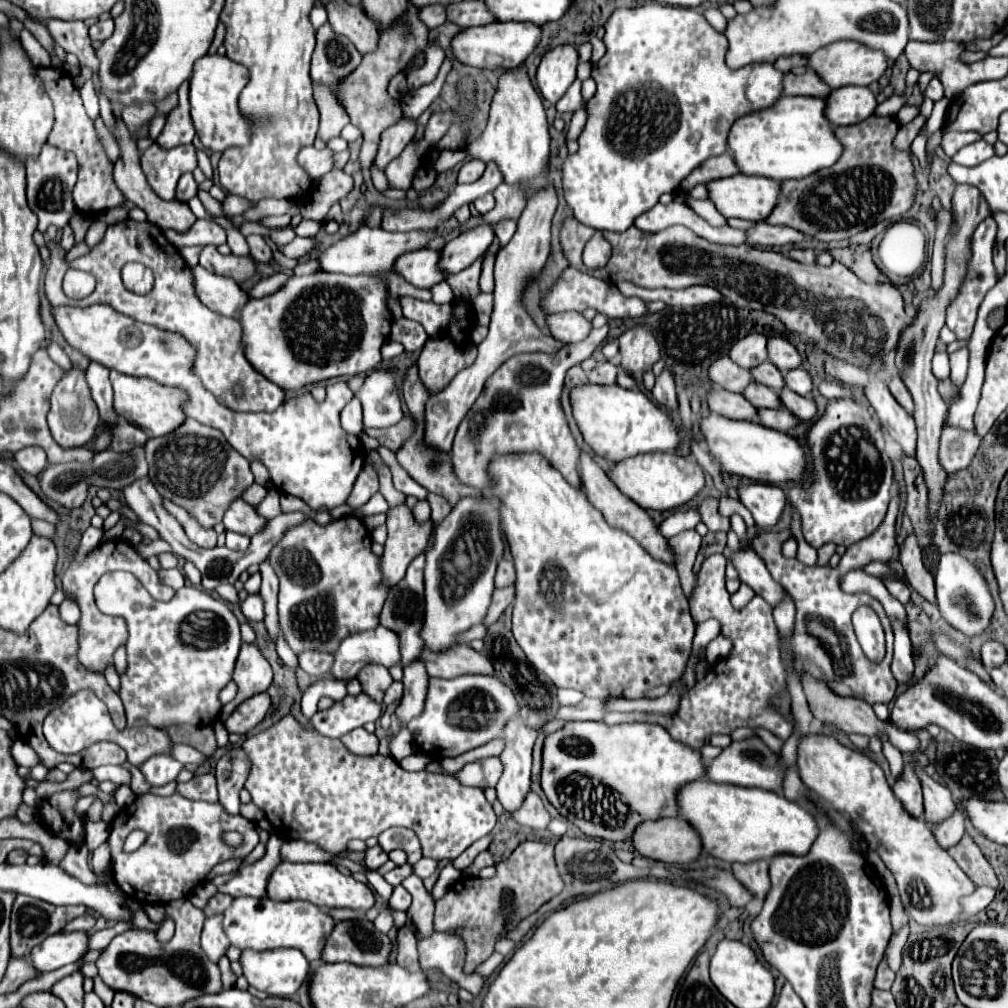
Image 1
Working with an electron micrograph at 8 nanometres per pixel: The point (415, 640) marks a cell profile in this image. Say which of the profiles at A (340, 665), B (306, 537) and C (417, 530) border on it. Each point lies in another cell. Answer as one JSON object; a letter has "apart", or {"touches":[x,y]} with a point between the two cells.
{"A":{"touches":[398,639]},"B":{"touches":[382,606]},"C":{"touches":[407,569]}}

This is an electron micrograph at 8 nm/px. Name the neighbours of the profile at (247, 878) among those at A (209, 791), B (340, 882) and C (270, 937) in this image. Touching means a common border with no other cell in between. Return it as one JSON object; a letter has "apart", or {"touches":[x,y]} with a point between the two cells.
{"A":"apart","B":{"touches":[269,877]},"C":{"touches":[250,896]}}

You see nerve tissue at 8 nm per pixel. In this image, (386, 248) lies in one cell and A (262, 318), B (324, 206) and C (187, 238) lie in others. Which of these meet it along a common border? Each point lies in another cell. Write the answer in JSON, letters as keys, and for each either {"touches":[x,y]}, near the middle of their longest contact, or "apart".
{"A":{"touches":[356,274]},"B":"apart","C":"apart"}

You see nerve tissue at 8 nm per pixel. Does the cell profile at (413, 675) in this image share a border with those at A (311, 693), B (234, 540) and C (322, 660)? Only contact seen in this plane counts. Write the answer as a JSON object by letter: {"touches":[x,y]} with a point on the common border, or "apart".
{"A":"apart","B":"apart","C":"apart"}

